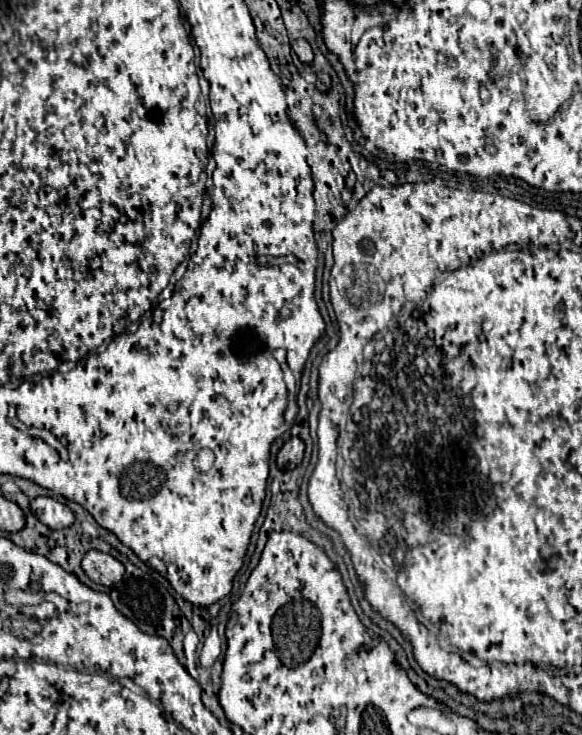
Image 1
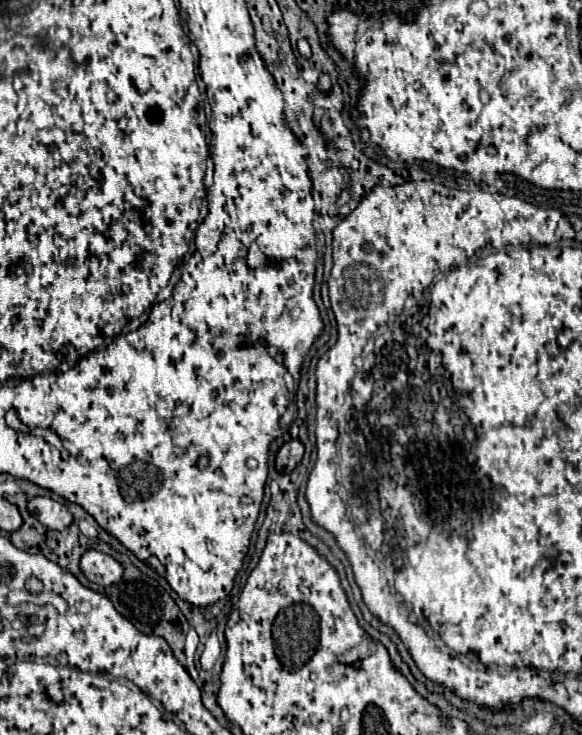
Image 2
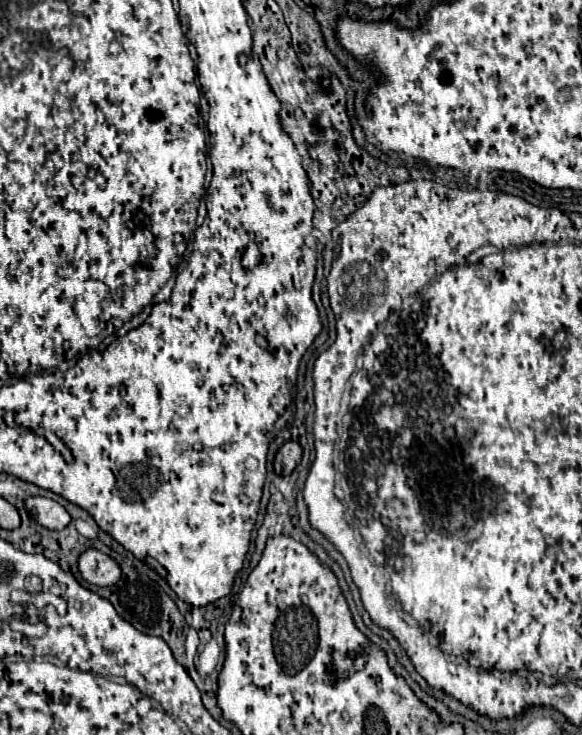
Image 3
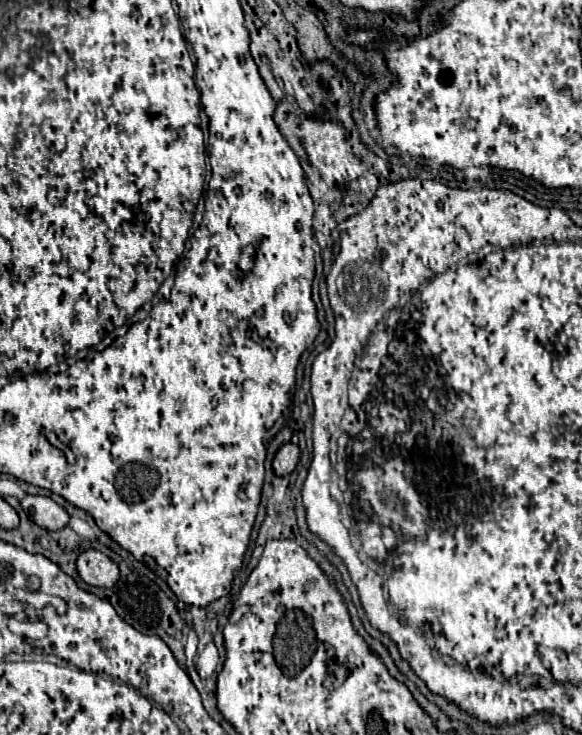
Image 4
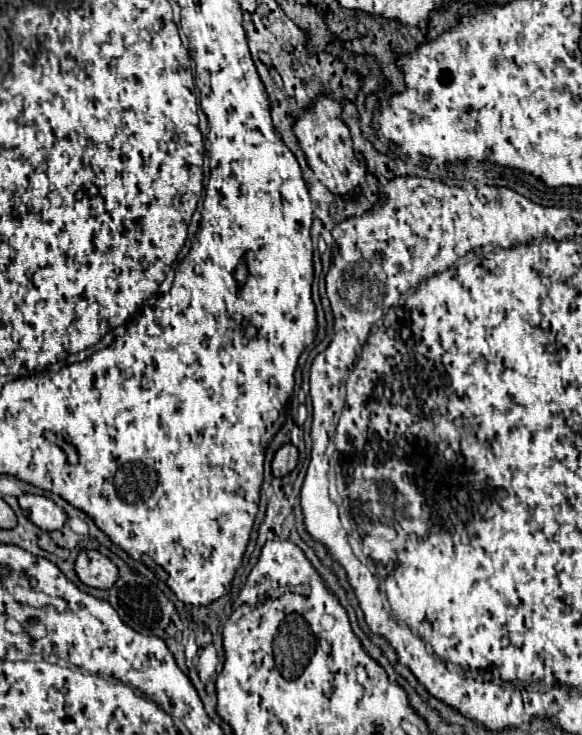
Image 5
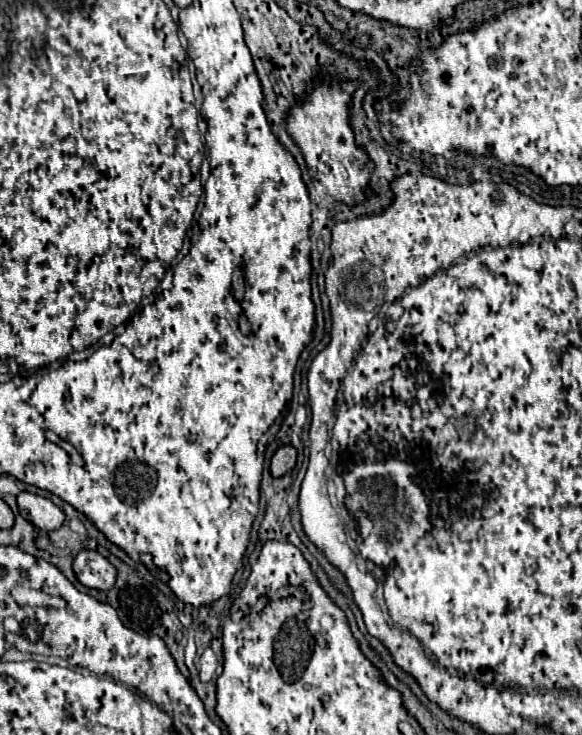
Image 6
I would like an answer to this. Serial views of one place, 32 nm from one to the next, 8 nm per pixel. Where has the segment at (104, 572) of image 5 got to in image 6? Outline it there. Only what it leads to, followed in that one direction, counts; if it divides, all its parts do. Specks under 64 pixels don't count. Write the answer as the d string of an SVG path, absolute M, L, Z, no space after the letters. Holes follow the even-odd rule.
M82 550L76 556L74 574L84 586L98 590L108 590L116 582L116 568L94 550Z

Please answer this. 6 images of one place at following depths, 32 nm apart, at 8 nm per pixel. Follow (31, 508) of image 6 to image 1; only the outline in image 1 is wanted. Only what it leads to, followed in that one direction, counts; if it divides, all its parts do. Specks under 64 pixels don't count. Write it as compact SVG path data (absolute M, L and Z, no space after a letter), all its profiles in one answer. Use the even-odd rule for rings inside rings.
M40 496L40 498L32 500L32 512L38 516L38 520L42 524L46 524L52 530L70 528L74 524L74 520L76 520L72 510L66 504L58 502L58 500L50 498L50 496Z

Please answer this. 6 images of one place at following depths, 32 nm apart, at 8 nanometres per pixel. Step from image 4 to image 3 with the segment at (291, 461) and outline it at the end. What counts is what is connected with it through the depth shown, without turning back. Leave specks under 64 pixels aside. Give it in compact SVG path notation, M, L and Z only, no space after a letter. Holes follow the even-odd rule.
M290 440L278 450L276 460L274 460L274 470L278 474L290 474L298 466L300 460L302 460L302 446L298 442Z

